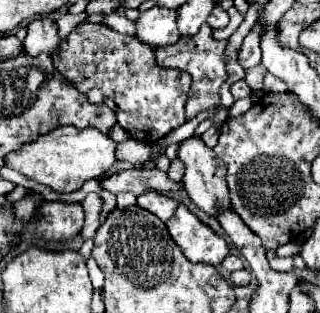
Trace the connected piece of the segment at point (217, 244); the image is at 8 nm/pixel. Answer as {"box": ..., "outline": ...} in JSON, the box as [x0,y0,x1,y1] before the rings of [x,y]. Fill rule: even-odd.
{"box":[166,205,228,265],"outline":[[[178,205],[172,221],[166,223],[174,243],[192,263],[220,265],[228,257],[228,245],[184,205]]]}

